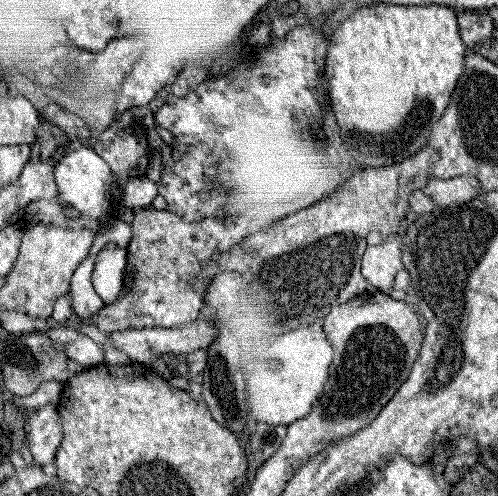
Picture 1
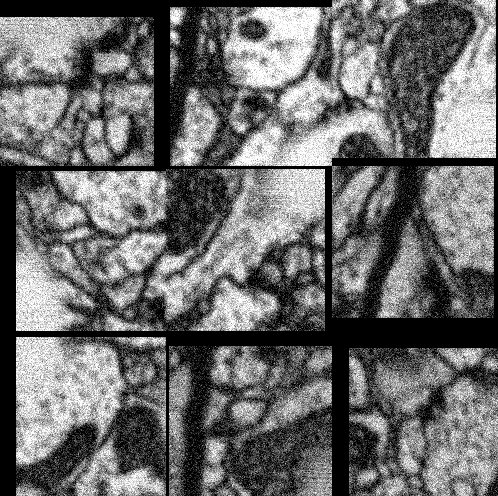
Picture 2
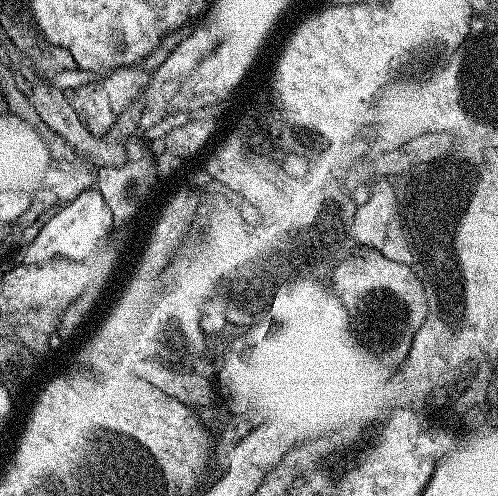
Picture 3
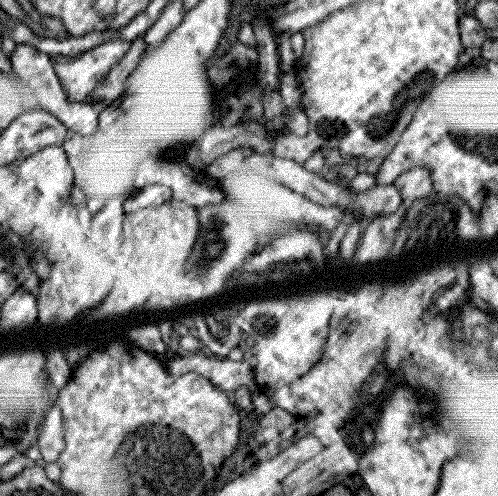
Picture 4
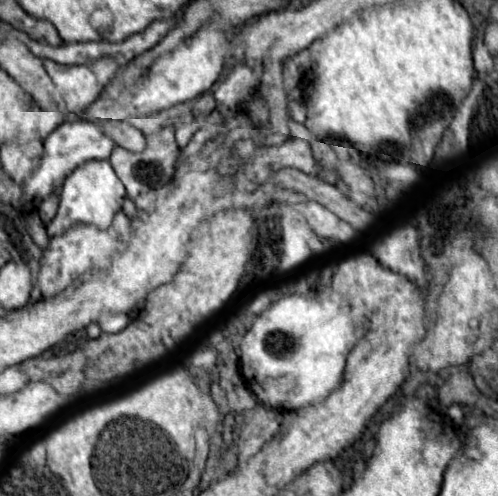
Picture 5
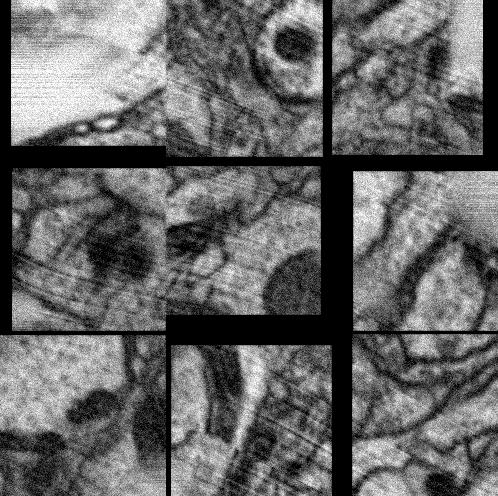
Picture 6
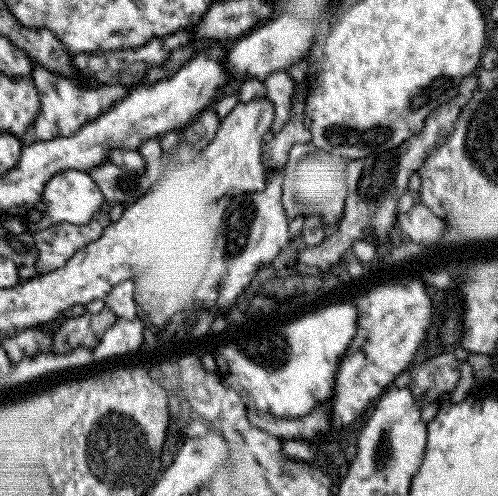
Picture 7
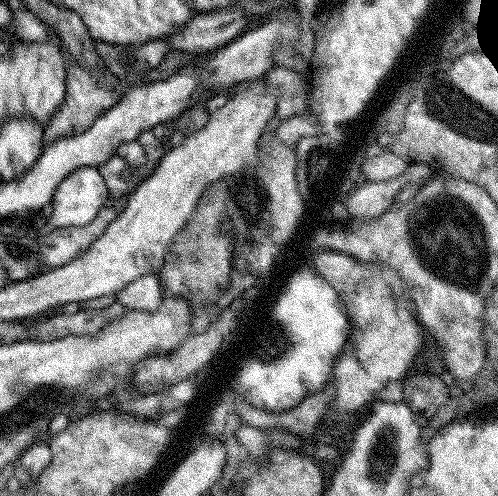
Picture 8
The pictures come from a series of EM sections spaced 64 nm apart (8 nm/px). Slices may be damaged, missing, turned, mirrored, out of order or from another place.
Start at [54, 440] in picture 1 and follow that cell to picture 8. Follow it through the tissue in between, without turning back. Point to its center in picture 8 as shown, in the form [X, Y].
[37, 459]

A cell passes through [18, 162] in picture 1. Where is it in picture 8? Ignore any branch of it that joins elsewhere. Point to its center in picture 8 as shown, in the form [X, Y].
[19, 144]

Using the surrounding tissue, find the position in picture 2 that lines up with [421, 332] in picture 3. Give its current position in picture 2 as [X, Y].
[237, 200]

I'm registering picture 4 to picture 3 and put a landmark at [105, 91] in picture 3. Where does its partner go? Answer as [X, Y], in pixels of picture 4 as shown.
[93, 57]

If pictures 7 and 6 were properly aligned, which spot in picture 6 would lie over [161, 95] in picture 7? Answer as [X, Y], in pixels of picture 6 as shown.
[471, 405]

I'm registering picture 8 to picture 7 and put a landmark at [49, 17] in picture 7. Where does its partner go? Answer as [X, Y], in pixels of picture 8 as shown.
[78, 0]

